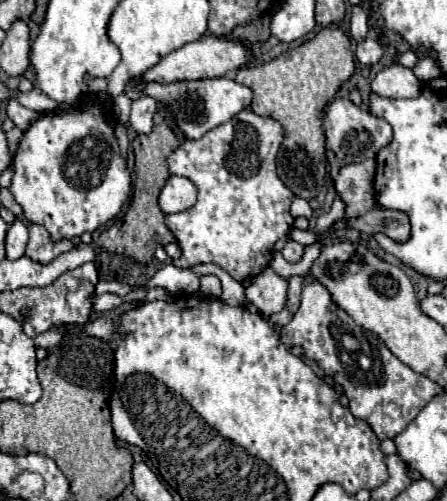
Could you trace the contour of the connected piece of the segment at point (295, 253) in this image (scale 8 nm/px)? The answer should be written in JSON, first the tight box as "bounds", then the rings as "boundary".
{"bounds":[282,240,304,264],"boundary":[[[290,240],[290,242],[284,246],[284,250],[282,250],[284,260],[290,262],[290,264],[296,264],[296,262],[302,258],[302,254],[304,254],[304,246],[298,244],[298,242],[294,242],[294,240]]]}

